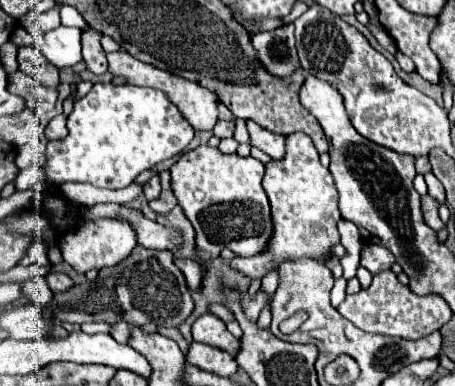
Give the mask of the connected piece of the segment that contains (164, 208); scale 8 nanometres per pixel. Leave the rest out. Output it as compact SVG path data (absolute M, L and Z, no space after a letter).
M168 171L160 173L160 179L162 179L162 193L160 193L158 199L150 201L152 211L156 211L158 215L160 215L160 213L168 213L168 211L176 205L176 197L174 197L174 193L172 193L172 189L170 189L170 173L168 173Z

